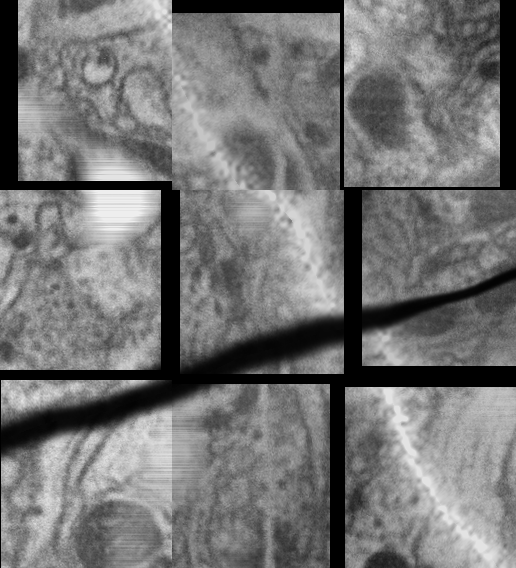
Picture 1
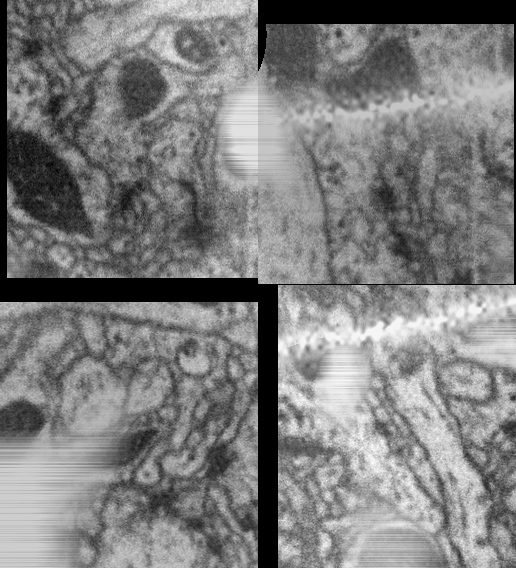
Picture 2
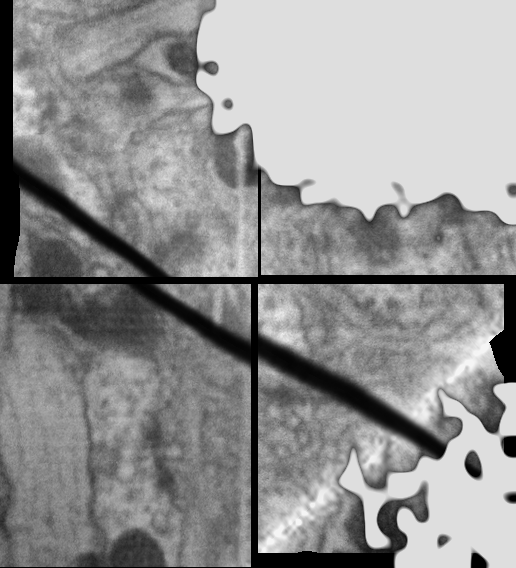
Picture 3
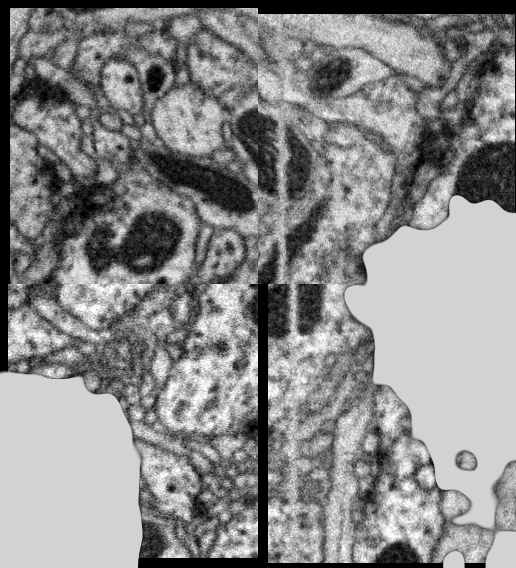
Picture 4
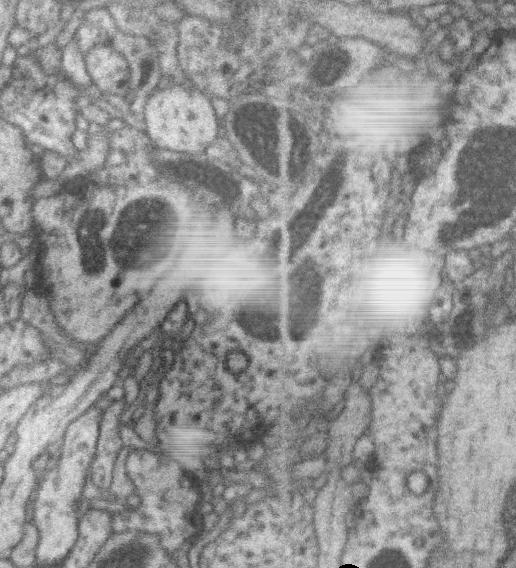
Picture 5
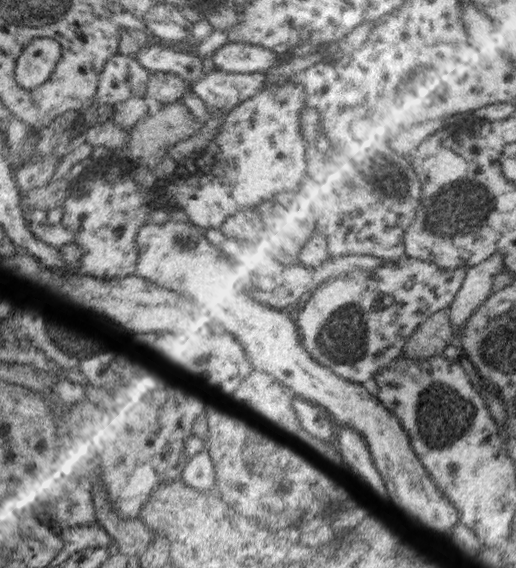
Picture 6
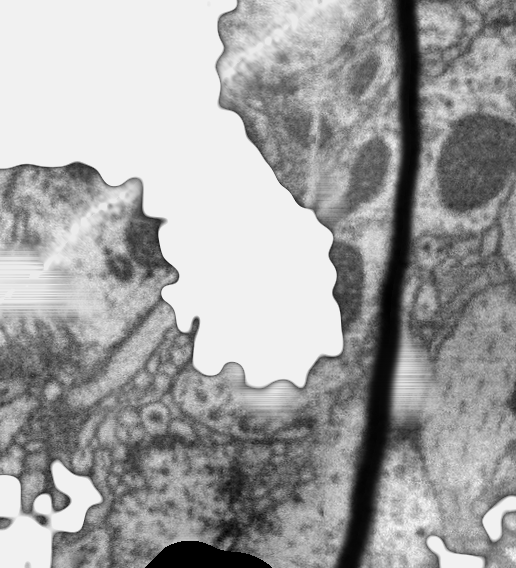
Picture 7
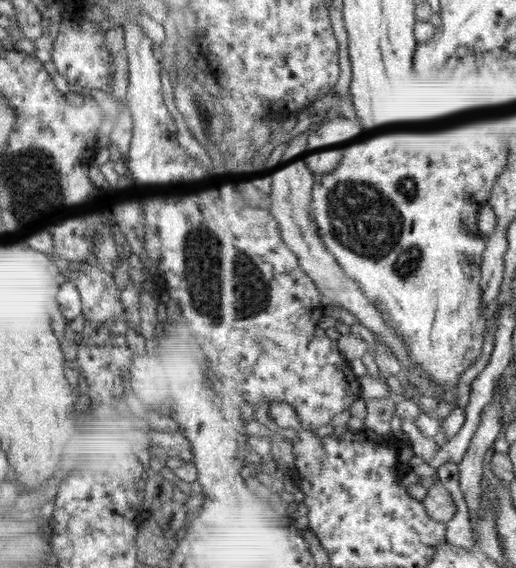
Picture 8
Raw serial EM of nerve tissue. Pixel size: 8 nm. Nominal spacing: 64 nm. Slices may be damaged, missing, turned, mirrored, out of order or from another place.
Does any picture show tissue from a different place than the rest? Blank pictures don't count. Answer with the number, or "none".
6

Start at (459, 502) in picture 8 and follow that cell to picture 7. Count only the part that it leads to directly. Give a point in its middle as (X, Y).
(83, 458)

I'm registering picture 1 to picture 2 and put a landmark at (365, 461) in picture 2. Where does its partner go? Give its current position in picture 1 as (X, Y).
(153, 432)

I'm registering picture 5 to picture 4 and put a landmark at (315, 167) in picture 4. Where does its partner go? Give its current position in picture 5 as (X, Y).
(317, 154)

